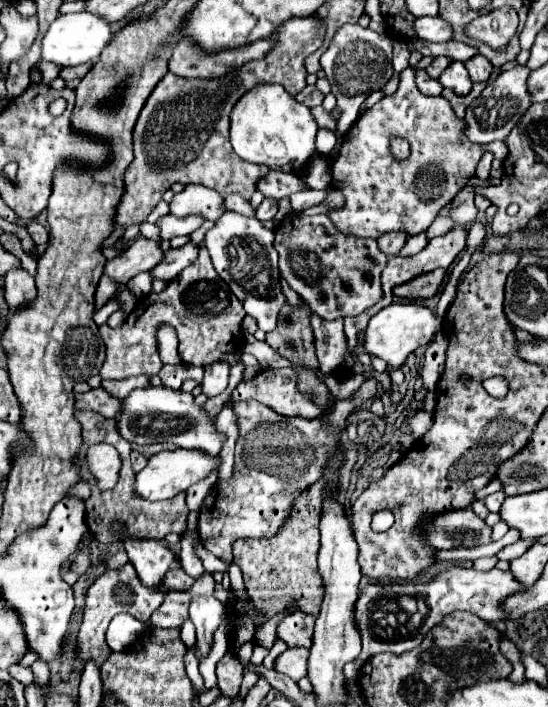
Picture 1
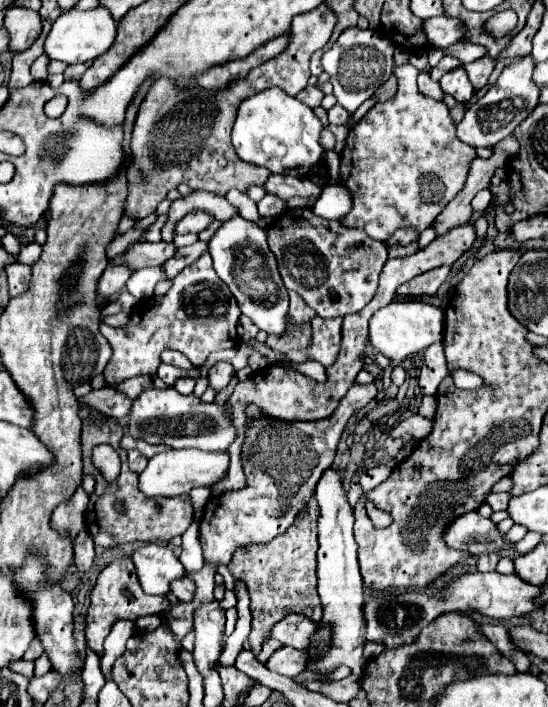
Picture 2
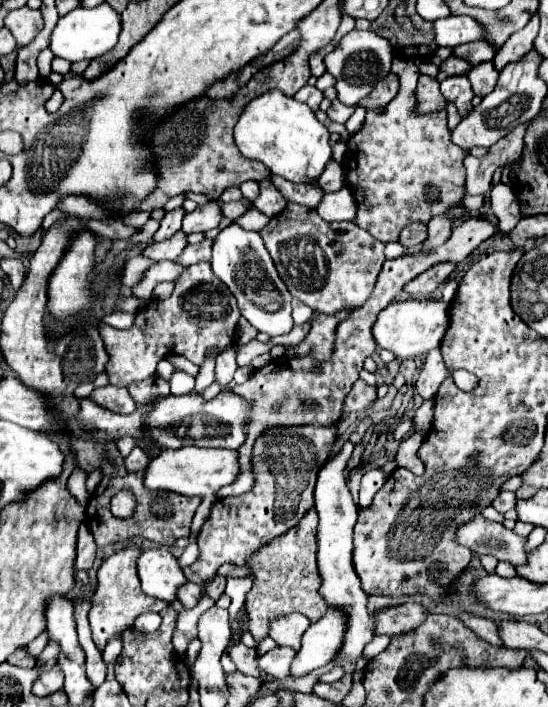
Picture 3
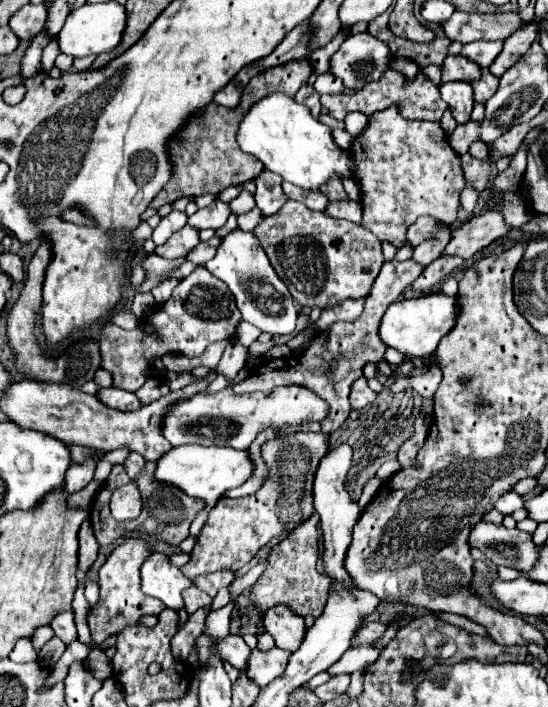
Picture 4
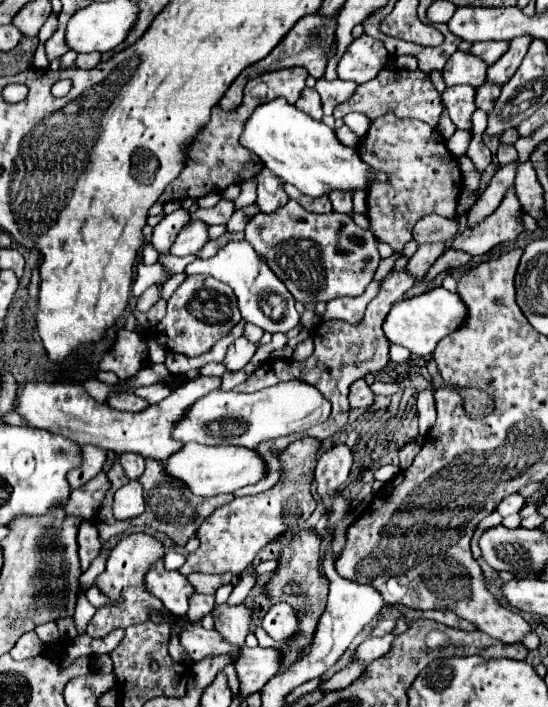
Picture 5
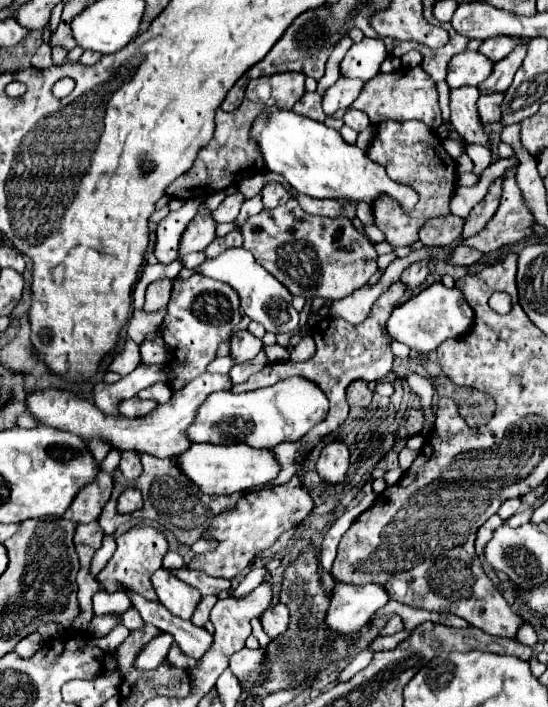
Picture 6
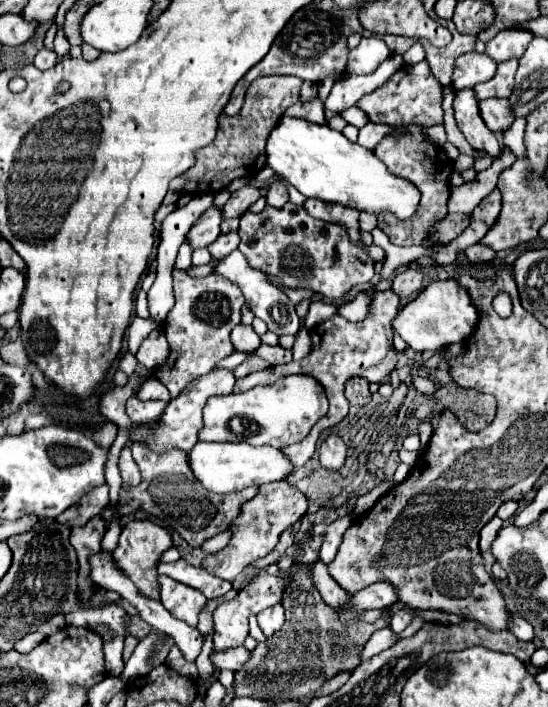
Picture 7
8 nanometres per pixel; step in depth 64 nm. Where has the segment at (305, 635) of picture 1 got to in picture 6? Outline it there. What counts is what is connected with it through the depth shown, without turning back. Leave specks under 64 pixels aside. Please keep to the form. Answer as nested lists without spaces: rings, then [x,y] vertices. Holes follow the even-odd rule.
[[[274,604],[270,606],[262,616],[260,616],[260,622],[262,622],[262,628],[264,632],[270,636],[270,638],[276,638],[278,634],[282,634],[288,626],[288,608],[284,604]]]

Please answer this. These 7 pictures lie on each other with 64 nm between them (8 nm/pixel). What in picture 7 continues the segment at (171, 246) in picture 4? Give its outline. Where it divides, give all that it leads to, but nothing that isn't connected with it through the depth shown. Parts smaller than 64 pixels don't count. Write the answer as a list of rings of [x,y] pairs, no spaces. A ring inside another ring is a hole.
[[[222,206],[208,208],[204,216],[200,216],[200,220],[196,220],[188,232],[192,248],[202,248],[212,244],[220,236],[220,224],[222,224]]]

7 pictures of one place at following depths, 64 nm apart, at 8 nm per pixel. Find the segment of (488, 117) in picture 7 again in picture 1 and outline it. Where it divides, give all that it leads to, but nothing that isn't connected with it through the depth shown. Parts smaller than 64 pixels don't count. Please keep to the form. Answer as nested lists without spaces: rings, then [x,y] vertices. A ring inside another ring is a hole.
[[[480,54],[466,62],[466,70],[470,72],[470,78],[472,78],[474,84],[476,84],[476,82],[486,82],[488,76],[490,76],[490,72],[492,72],[492,68],[494,68],[494,66],[492,66],[484,56],[480,56]]]

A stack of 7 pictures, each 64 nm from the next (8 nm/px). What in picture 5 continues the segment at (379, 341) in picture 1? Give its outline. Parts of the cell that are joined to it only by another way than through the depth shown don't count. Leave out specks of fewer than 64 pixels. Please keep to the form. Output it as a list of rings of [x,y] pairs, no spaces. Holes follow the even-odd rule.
[[[438,286],[420,296],[396,302],[384,320],[384,334],[388,336],[390,342],[408,348],[414,356],[428,356],[434,352],[436,344],[444,336],[448,336],[458,326],[462,326],[466,314],[468,308],[462,302],[462,298],[456,292],[448,292],[446,288]]]

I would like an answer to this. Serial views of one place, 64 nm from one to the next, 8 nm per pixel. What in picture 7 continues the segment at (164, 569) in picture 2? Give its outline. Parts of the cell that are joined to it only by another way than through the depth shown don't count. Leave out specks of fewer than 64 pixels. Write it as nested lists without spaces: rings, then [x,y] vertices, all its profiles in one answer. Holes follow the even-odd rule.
[[[158,576],[158,580],[160,580],[160,596],[162,596],[164,608],[178,620],[184,620],[188,626],[196,628],[198,614],[202,612],[208,598],[200,594],[196,588],[174,582],[172,578]]]

